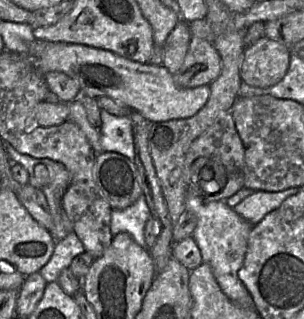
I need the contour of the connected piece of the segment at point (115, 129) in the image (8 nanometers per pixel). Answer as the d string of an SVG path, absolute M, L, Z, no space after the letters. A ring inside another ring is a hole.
M101 110L100 114L100 143L103 150L117 152L133 160L135 150L131 116L115 116L105 110Z

